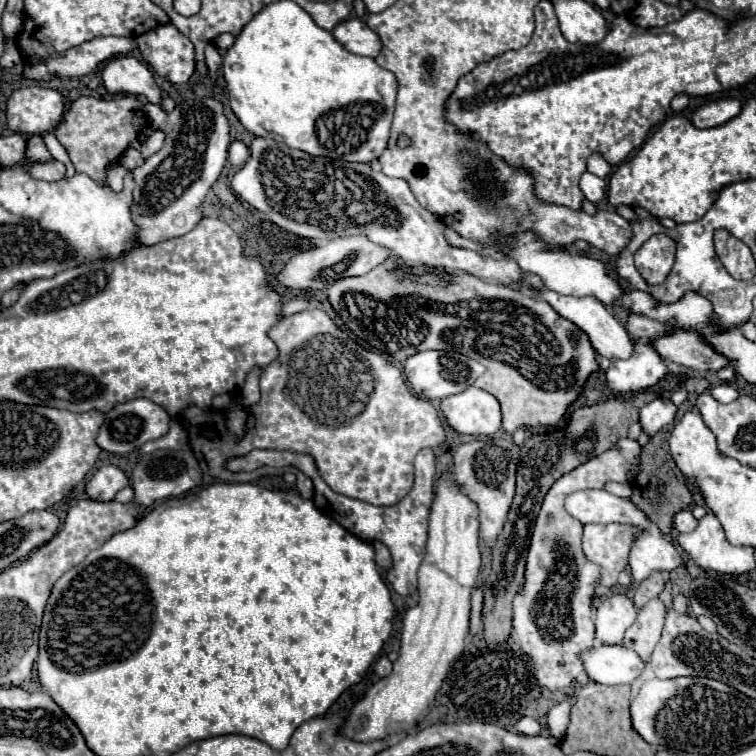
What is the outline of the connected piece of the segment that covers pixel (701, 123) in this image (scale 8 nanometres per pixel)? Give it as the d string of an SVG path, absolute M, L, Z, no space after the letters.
M717 99L699 107L693 113L691 121L697 129L711 129L737 117L739 111L741 111L741 103L737 99Z

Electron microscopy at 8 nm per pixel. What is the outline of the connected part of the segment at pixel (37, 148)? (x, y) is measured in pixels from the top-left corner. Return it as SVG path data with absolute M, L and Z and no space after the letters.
M29 137L29 143L27 143L27 153L25 153L31 161L49 161L51 155L43 143L41 137Z

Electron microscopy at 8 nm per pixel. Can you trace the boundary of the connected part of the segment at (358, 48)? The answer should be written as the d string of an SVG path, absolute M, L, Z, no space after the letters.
M357 17L341 21L331 33L347 51L351 51L355 55L377 57L381 51L379 37Z

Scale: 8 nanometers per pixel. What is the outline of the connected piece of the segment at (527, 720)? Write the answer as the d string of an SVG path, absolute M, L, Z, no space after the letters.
M521 717L515 725L515 729L523 735L537 735L541 731L541 725L533 717Z

